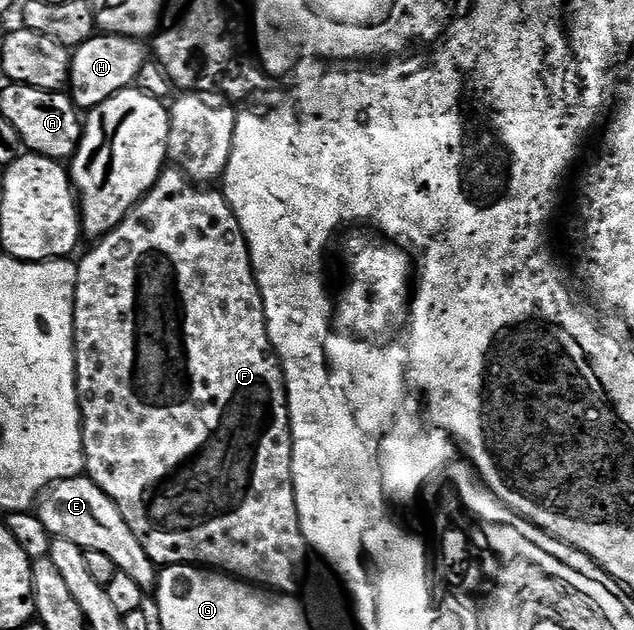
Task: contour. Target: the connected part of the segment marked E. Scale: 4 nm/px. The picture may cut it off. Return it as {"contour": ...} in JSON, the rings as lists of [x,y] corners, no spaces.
{"contour":[[[86,474],[74,476],[52,484],[37,501],[37,515],[47,533],[54,539],[73,542],[76,546],[81,546],[84,552],[107,555],[108,558],[113,558],[117,571],[121,574],[129,574],[129,578],[133,578],[133,582],[137,582],[137,586],[141,586],[144,590],[154,589],[157,566],[151,561],[149,554],[145,554],[145,546],[141,546],[141,542],[137,542],[137,534],[133,534],[133,530],[129,530],[129,522],[125,522],[125,518],[121,518],[121,510],[117,510],[117,506],[109,498],[109,494],[105,494],[105,490],[101,490],[95,485],[90,476]]]}

